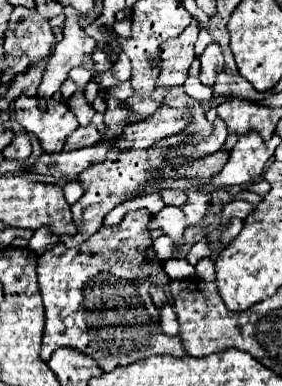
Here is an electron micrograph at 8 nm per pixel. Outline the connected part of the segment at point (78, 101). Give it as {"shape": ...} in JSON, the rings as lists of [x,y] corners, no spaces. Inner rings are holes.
{"shape":[[[77,90],[75,96],[71,100],[67,100],[67,108],[77,116],[77,120],[79,120],[81,126],[87,126],[91,122],[93,114],[95,114],[93,106],[83,96],[83,90]]]}

